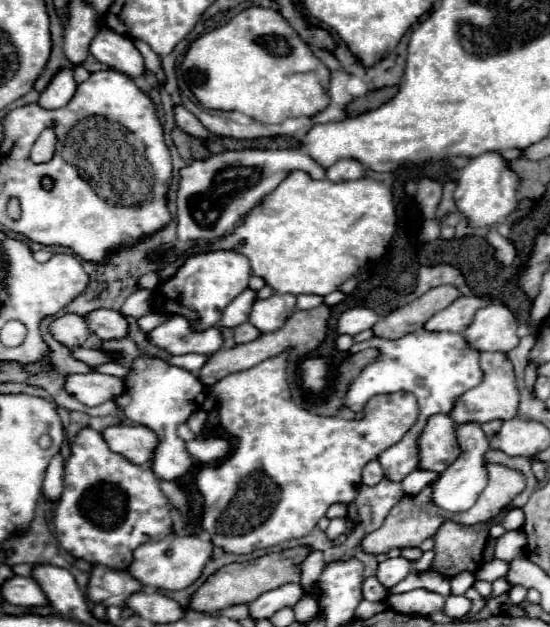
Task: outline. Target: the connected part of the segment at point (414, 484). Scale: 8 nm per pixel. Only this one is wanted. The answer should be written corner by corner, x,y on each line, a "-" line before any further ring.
413,470
409,476
405,476
405,480
401,480
403,492
409,496
419,494
425,486
429,486
429,482
437,476
437,472
423,472
423,470

